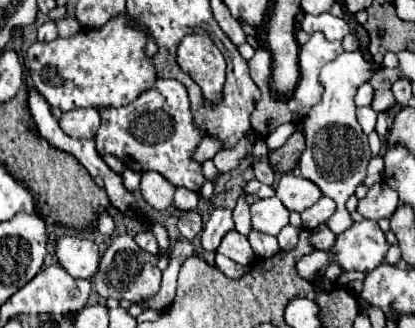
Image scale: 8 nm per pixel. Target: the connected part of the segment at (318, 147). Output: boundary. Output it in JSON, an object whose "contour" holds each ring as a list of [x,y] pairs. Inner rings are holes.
{"contour":[[[359,51],[341,53],[335,61],[327,63],[321,69],[321,85],[325,89],[323,99],[309,111],[303,121],[307,149],[299,159],[299,169],[305,179],[313,181],[325,197],[331,197],[339,205],[339,209],[327,221],[329,229],[335,235],[341,235],[343,231],[347,231],[347,227],[351,227],[353,219],[345,209],[345,201],[355,193],[359,185],[363,185],[367,177],[371,149],[367,143],[367,135],[357,123],[353,97],[357,87],[371,79],[373,71],[377,71],[377,67],[373,63],[367,63]]]}

